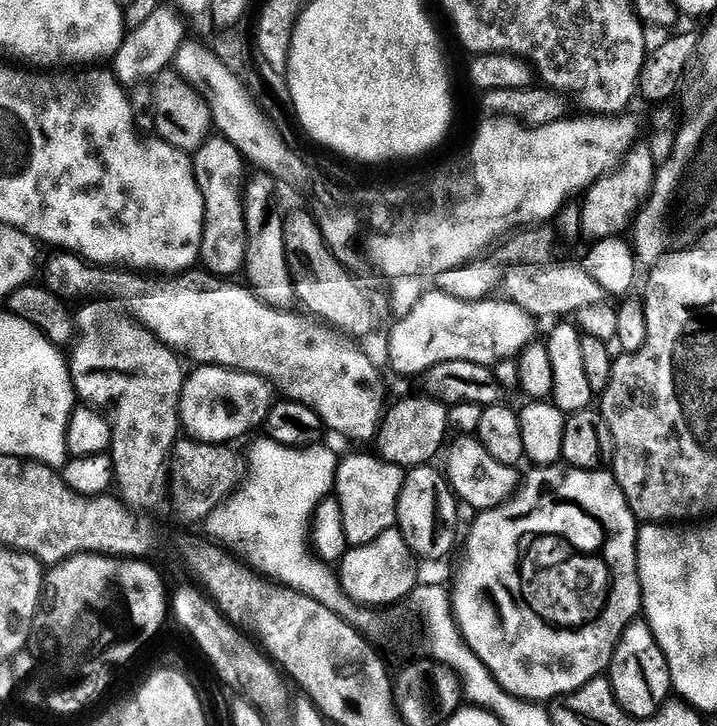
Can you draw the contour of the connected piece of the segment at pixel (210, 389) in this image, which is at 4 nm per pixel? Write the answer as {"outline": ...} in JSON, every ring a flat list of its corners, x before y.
{"outline":[[200,366,197,372,187,377,180,395,180,427,191,439,202,444,227,445,228,440,240,440,247,432,252,432,263,425,274,403,274,388,271,383,260,375,249,372,232,371,229,368]]}

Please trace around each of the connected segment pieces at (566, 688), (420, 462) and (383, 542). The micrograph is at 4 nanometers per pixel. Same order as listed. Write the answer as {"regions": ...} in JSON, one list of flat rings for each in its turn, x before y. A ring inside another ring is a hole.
{"regions":[[[560,470,549,471,552,473,541,482,536,501,521,516,508,520,503,507,477,515,468,536,464,585,454,592,455,620,469,650,489,668,505,691,529,702,559,700,586,686,586,682,603,677,612,664,614,650,626,626,642,612,636,561,638,521,616,477,608,470,556,471],[602,508,614,512,604,514,608,516,610,526,614,526,614,532,618,532,616,518,622,516,624,570,618,570,618,588,614,588,616,578,610,562,610,528,592,514,602,512],[564,570,572,576,574,588,568,594,574,596,538,596,538,602,530,602,530,612,536,612,540,626,546,626,548,630,538,630,536,626,530,626,532,622,520,620,522,604,518,594,524,598,526,594,530,596,530,590,536,584,558,580],[504,616,508,626,504,626],[554,632,566,636,562,638]],[[425,399,402,400,383,413,374,441,374,452,385,463,411,470,431,465,435,461,432,459,439,454,444,439,450,436,448,408,436,408,439,403,437,399]],[[395,528,380,535,372,543,362,547,351,547,344,553,338,565,342,590,361,606,380,607,402,598,407,599,419,585,417,557,414,556,399,529]]]}

